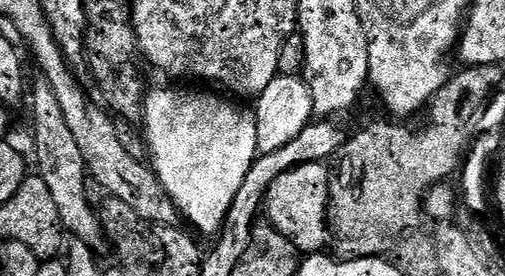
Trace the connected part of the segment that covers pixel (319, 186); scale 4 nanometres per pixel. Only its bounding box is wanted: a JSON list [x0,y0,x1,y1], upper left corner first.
[265,163,331,254]

